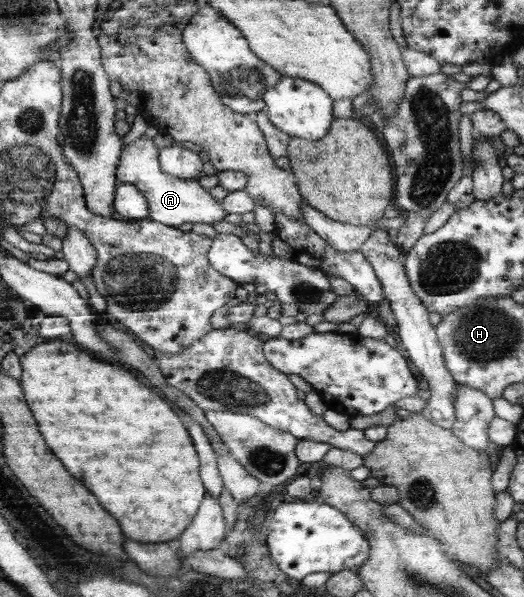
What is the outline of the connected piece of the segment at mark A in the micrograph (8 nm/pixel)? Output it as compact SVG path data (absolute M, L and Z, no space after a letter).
M143 135L133 144L123 148L117 165L119 183L135 184L145 194L152 220L177 228L183 223L211 224L215 221L223 221L227 217L228 211L223 209L222 201L213 197L209 190L206 190L198 181L171 177L169 173L166 173L160 164L159 155L161 151L157 149L152 138Z

